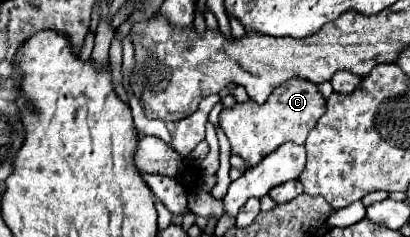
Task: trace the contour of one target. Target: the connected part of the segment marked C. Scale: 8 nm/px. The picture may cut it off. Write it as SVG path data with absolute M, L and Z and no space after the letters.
M295 76L293 80L281 84L263 104L247 100L243 104L235 104L233 108L223 108L219 114L219 124L229 138L231 152L239 154L247 162L247 166L253 168L267 154L271 154L285 142L305 144L307 134L317 124L323 112L325 112L325 98L319 94L317 84Z

